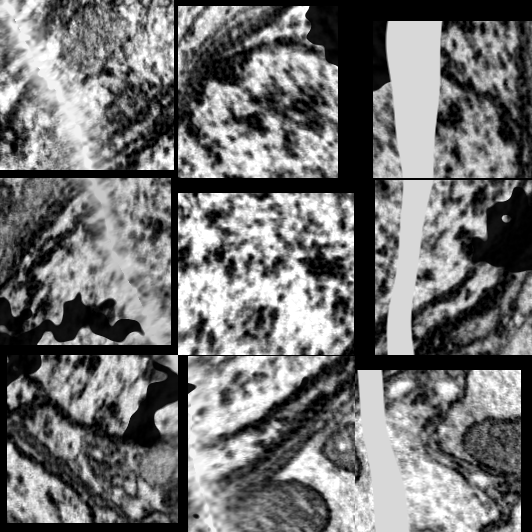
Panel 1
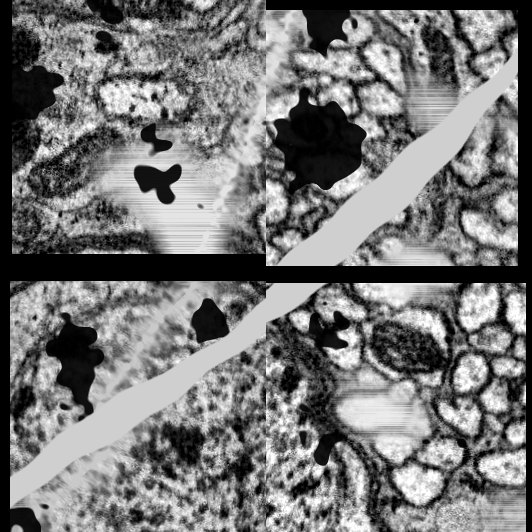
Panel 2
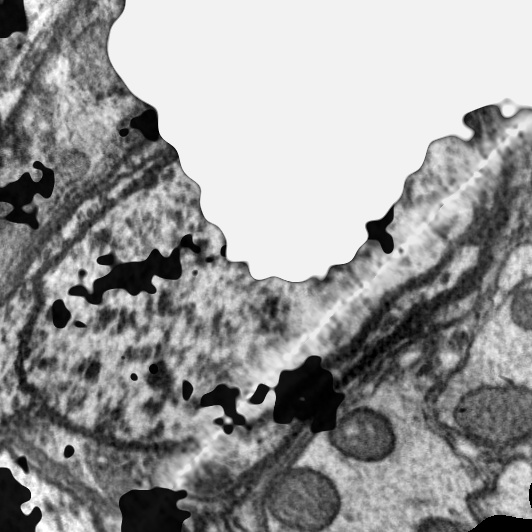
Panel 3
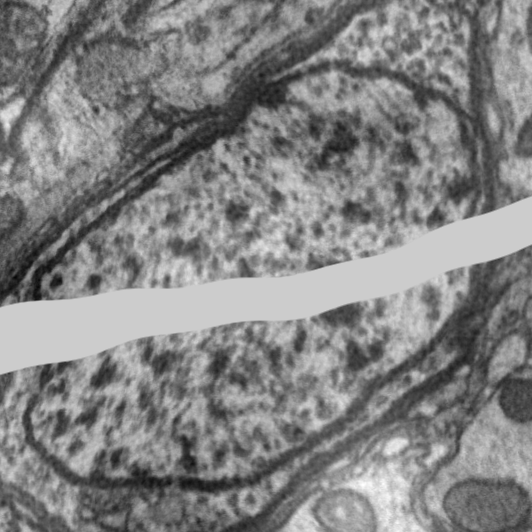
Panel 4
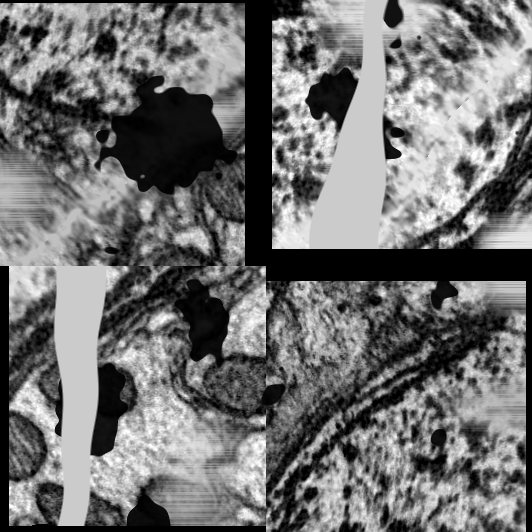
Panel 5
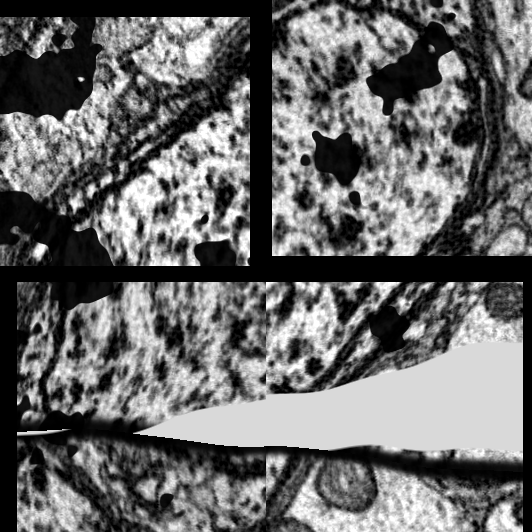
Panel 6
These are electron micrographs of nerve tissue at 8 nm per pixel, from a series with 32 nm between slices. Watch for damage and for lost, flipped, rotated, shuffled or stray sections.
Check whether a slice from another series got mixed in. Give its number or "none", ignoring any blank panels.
2

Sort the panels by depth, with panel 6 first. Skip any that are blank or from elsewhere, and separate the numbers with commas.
6, 4, 5, 1, 3

